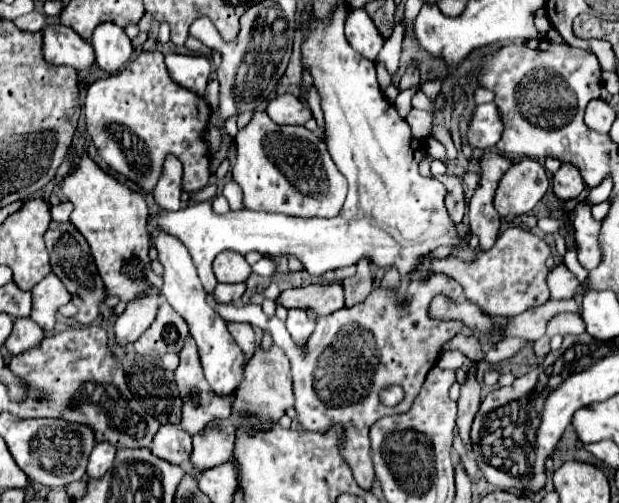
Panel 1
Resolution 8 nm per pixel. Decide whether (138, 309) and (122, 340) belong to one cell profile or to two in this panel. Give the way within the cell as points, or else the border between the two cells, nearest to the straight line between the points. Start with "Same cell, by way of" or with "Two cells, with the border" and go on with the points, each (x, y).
Same cell, by way of (128, 325)

